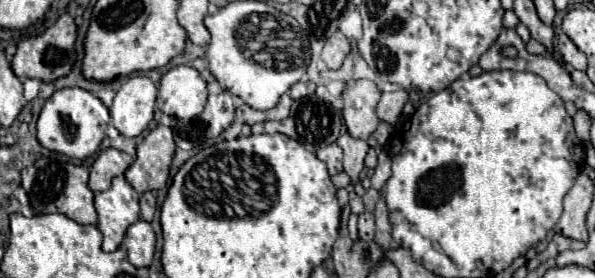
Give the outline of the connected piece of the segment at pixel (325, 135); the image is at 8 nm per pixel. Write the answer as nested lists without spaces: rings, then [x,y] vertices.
[[[313,94],[301,98],[299,102],[293,102],[287,120],[265,122],[265,132],[267,134],[281,132],[303,144],[307,150],[315,152],[321,146],[333,144],[341,132],[341,126],[343,126],[341,110],[333,108],[331,104],[323,102]]]

